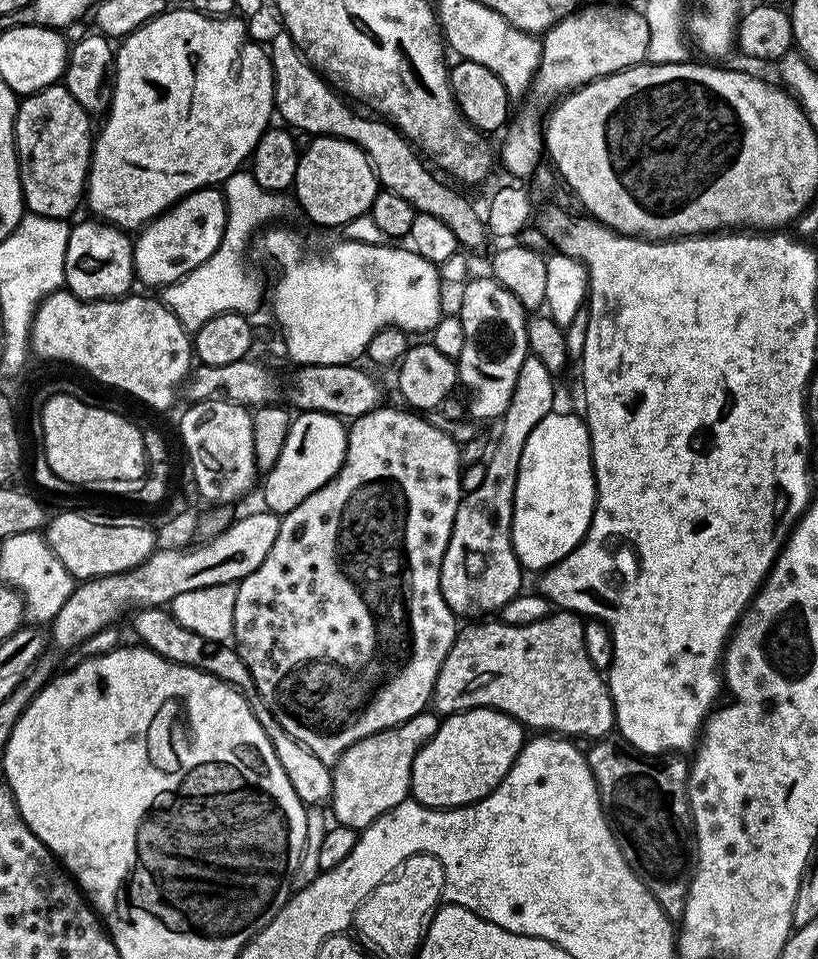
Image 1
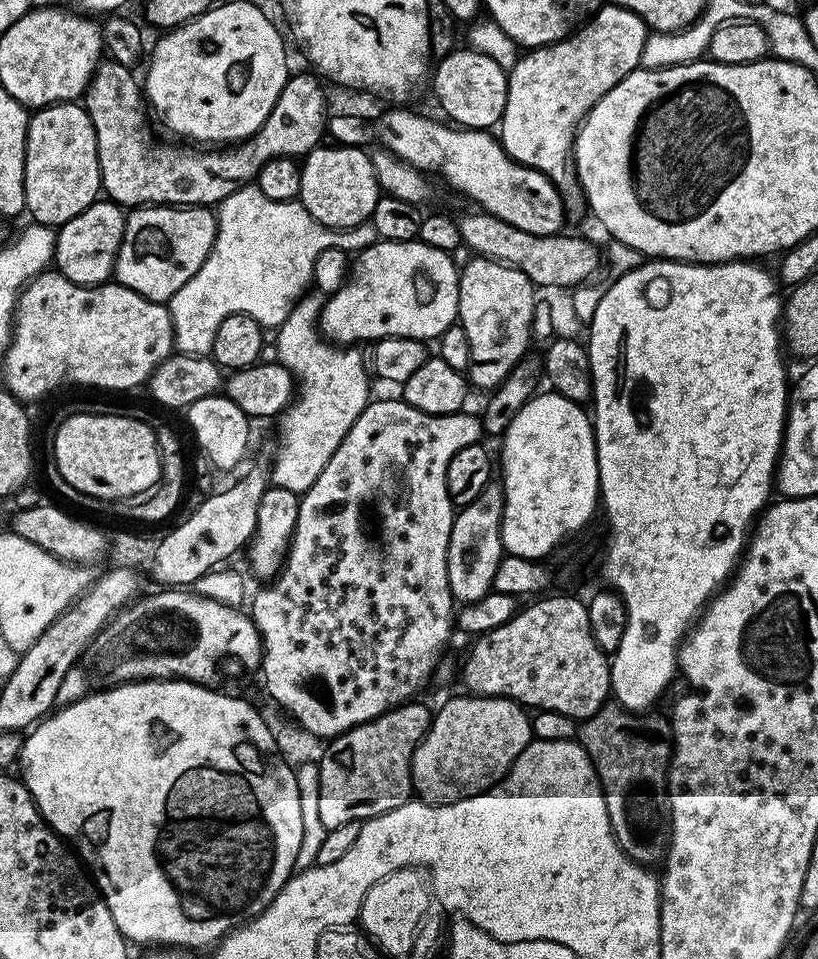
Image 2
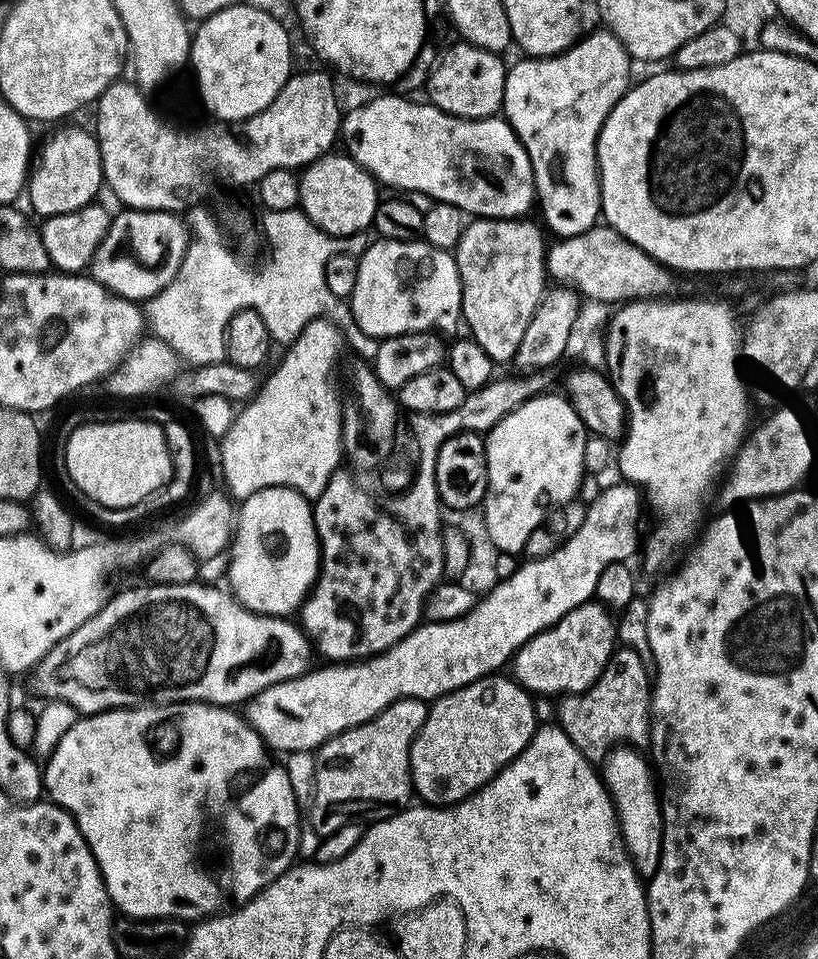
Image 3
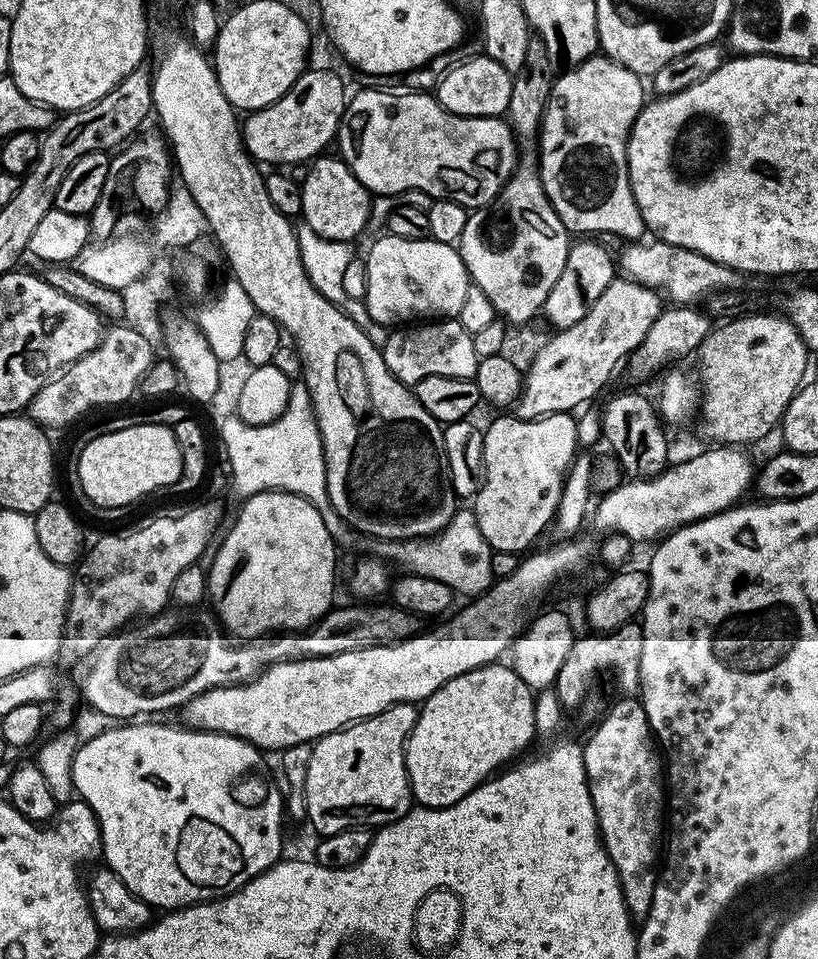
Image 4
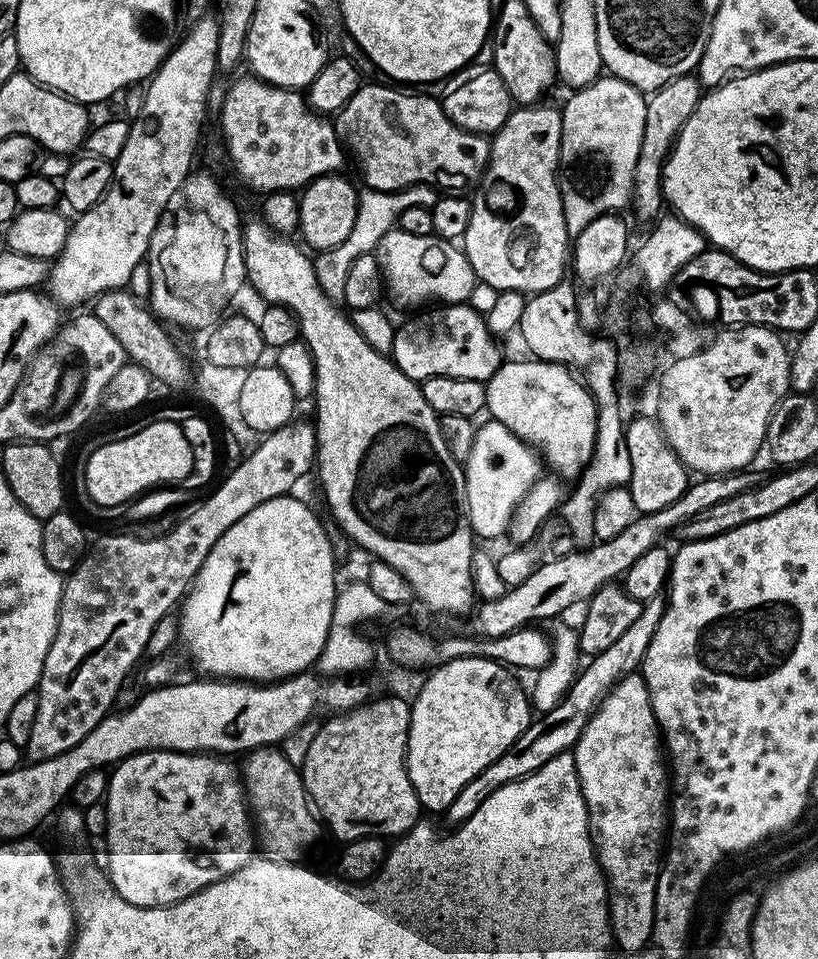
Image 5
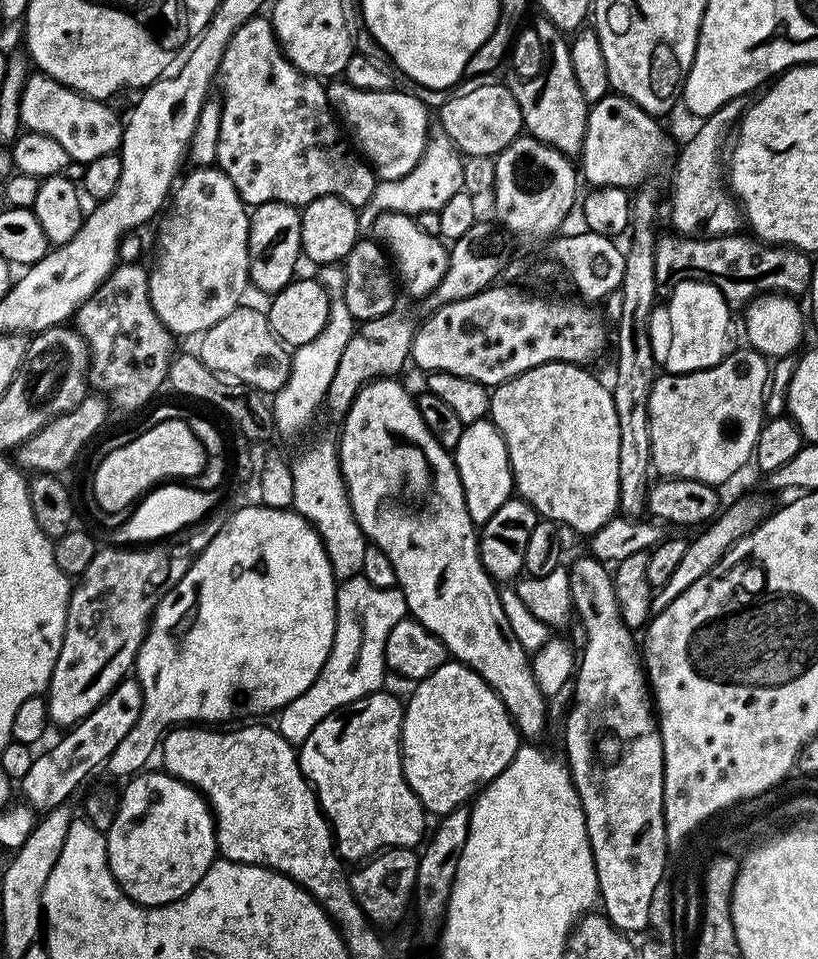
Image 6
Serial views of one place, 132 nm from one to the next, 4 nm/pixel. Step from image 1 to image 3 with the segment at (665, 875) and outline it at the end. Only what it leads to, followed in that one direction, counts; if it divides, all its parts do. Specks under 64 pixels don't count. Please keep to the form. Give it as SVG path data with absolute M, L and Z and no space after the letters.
M617 647L594 686L590 686L587 692L565 695L557 703L561 704L556 708L555 723L588 760L603 762L617 746L649 743L652 735L652 689L646 660L645 664L634 649Z

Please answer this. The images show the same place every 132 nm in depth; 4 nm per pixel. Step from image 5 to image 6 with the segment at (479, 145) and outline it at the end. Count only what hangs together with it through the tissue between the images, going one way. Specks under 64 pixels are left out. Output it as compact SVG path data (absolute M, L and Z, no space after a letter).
M346 82L329 83L327 90L328 103L338 105L343 127L351 143L358 149L359 155L372 165L380 180L402 178L410 174L414 166L418 166L430 135L428 108L418 97L411 96L408 92L396 92L397 90L367 92L352 88Z

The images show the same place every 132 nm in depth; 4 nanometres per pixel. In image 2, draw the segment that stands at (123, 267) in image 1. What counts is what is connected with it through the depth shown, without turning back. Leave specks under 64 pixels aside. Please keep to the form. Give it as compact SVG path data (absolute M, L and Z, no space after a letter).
M97 198L82 214L74 214L70 222L59 225L56 232L55 271L70 282L99 286L113 275L116 255L123 240L126 212L119 204L107 198Z

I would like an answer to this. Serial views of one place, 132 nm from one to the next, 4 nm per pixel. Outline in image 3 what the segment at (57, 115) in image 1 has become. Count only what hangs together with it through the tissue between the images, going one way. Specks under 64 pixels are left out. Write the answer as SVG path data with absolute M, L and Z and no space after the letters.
M60 128L52 136L52 141L44 148L44 153L35 161L26 185L26 200L32 203L40 218L66 214L82 206L93 203L102 192L104 171L102 154L95 135L84 128Z

